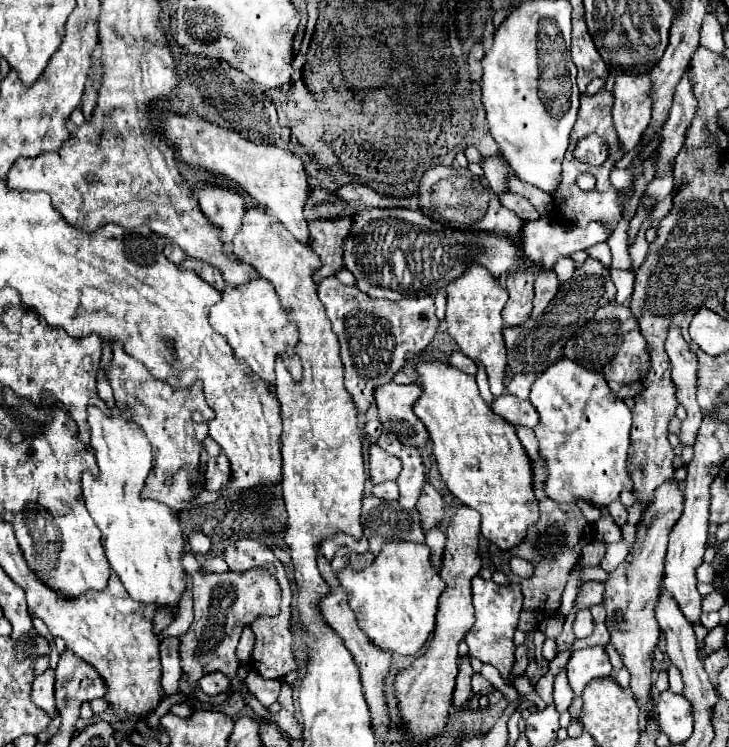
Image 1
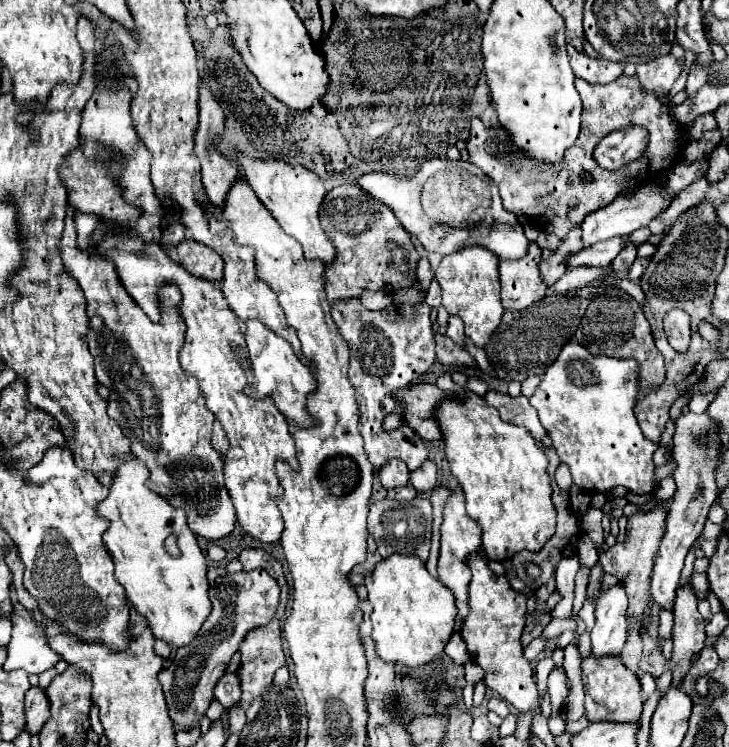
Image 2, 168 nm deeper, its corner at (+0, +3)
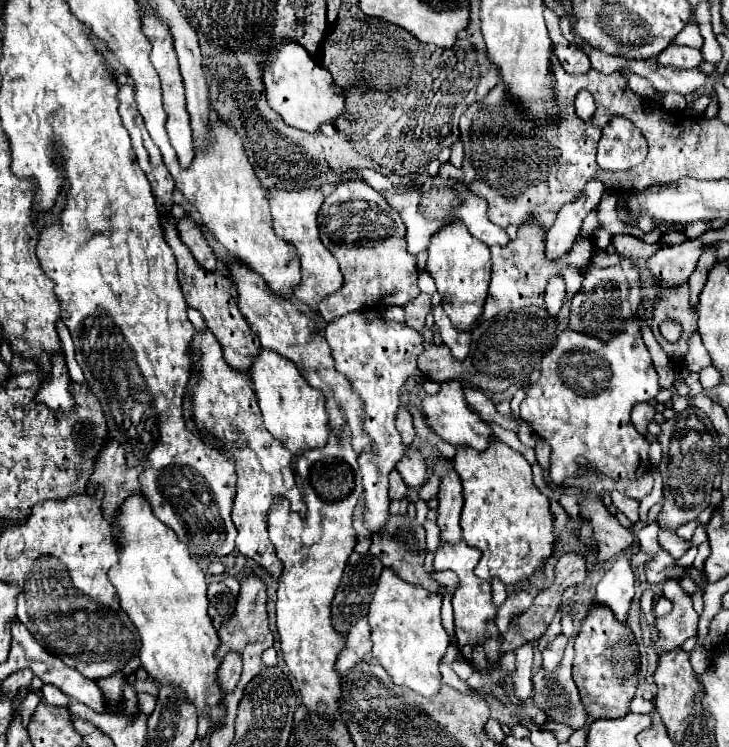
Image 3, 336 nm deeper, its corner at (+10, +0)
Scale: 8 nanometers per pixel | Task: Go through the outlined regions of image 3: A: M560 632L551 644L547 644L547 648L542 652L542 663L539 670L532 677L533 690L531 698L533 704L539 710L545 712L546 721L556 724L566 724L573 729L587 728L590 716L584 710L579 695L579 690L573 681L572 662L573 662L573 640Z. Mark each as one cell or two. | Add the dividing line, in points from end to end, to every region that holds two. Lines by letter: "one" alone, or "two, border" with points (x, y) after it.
A: two, border (569, 640), (552, 674), (547, 675), (542, 667), (543, 665)

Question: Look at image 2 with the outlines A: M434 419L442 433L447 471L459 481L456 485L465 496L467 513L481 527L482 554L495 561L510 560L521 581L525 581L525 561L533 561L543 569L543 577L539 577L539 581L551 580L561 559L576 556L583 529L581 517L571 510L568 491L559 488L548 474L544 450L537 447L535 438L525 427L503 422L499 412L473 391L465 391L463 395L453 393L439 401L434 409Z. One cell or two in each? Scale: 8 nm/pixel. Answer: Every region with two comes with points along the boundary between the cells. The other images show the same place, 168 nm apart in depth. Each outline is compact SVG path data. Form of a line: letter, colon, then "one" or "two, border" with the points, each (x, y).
A: two, border (552, 479), (554, 532), (539, 550), (523, 549), (510, 560)

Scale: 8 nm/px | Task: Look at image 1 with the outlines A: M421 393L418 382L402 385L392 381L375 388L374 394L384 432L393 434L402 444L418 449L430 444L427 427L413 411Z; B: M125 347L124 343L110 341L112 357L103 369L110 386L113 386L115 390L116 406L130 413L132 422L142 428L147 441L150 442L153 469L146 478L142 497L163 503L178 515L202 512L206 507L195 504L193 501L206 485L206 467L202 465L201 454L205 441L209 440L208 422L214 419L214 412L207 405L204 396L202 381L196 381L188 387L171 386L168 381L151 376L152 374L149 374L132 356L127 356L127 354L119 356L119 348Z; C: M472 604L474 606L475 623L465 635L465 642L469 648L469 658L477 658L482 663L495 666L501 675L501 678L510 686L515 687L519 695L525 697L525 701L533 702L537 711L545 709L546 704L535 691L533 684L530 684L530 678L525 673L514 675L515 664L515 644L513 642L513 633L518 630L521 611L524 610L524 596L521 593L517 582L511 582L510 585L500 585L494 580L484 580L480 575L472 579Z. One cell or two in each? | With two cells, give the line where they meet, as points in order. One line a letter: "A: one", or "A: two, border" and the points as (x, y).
A: one
B: one
C: one

